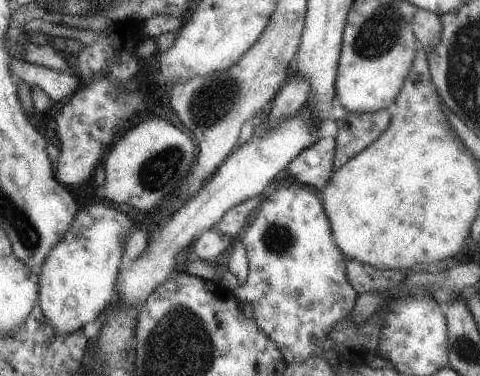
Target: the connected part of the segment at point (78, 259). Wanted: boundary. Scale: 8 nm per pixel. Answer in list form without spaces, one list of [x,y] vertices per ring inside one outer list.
[[[107,204],[79,209],[70,229],[51,249],[38,272],[38,305],[57,333],[66,335],[85,328],[112,302],[123,255],[123,239],[132,226],[137,224],[127,214]]]

